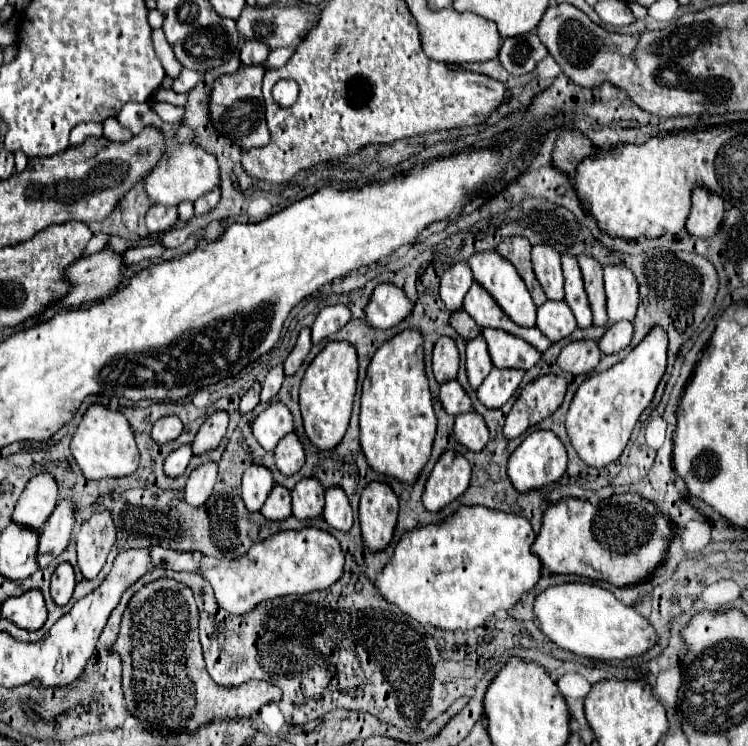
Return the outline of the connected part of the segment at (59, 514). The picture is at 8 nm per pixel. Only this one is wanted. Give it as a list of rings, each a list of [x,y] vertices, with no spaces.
[[[59,500],[39,532],[35,560],[41,568],[51,564],[67,548],[71,530],[73,530],[73,506],[69,500]]]

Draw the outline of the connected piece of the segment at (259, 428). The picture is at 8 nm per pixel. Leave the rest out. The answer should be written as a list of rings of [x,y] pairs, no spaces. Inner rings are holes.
[[[281,402],[269,404],[253,422],[253,434],[265,450],[273,450],[289,432],[293,432],[293,416]]]

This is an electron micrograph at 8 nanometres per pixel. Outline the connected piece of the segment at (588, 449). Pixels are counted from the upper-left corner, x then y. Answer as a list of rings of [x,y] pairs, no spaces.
[[[653,328],[641,344],[637,344],[625,360],[611,368],[591,374],[577,388],[569,412],[565,416],[567,436],[577,456],[593,468],[603,468],[615,462],[629,442],[631,430],[641,412],[653,400],[655,388],[667,368],[667,334],[663,328]]]

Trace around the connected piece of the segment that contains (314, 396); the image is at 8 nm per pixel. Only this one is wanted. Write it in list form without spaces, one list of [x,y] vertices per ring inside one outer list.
[[[327,342],[323,350],[307,366],[299,390],[299,406],[303,416],[303,428],[313,446],[335,448],[349,426],[353,398],[357,390],[357,356],[355,348],[347,342]]]

